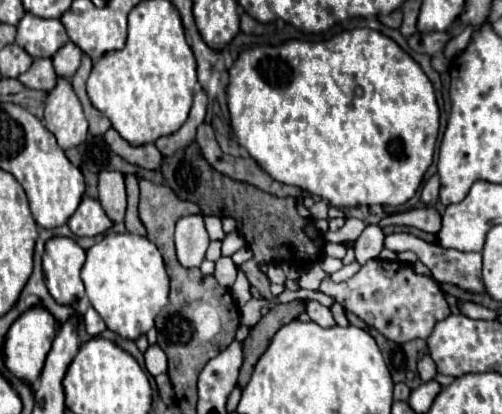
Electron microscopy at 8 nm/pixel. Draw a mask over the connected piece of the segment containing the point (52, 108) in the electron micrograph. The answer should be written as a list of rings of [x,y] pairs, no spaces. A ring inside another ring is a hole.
[[[58,77],[56,87],[46,93],[44,125],[58,139],[62,149],[80,145],[88,135],[84,109],[72,91],[72,83],[64,77]]]

